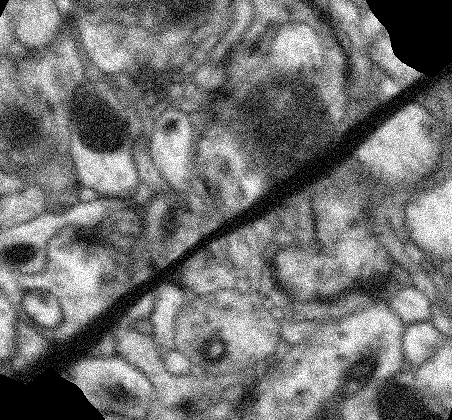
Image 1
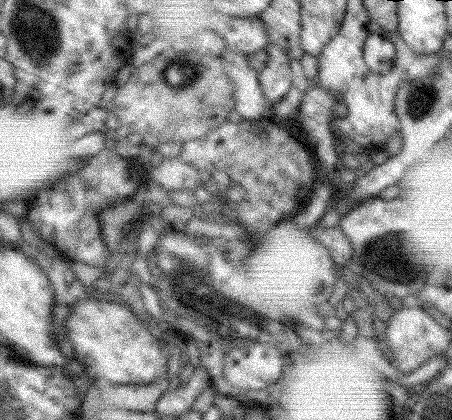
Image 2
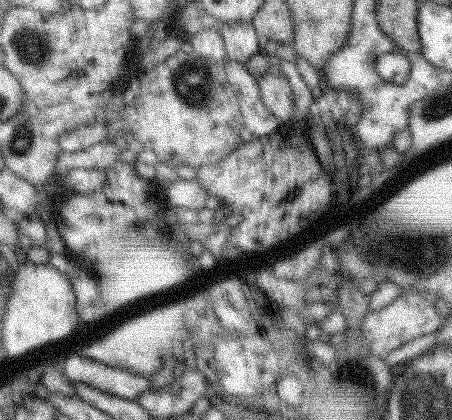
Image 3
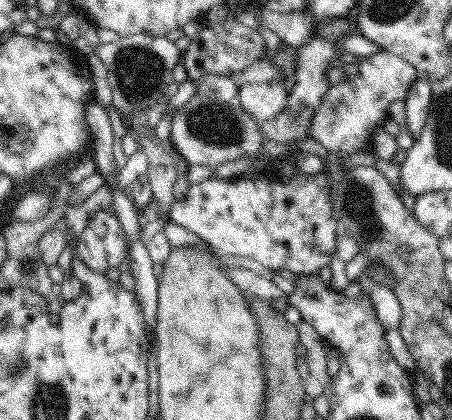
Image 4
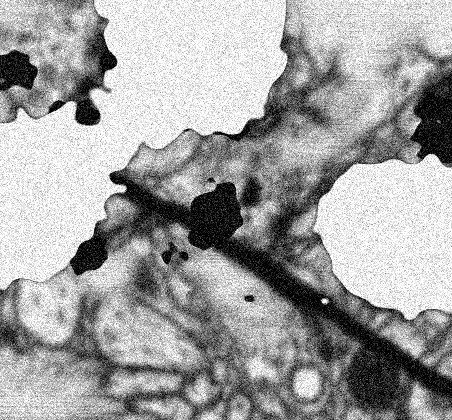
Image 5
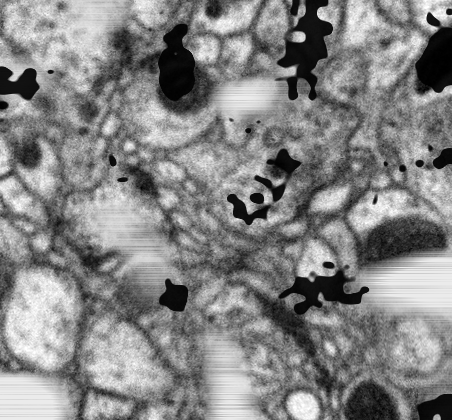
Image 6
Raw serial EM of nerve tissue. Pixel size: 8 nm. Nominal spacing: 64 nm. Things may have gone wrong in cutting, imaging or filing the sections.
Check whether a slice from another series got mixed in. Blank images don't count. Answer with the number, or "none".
4

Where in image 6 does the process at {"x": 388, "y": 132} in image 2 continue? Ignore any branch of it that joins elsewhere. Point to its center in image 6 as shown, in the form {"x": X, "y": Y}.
{"x": 388, "y": 49}

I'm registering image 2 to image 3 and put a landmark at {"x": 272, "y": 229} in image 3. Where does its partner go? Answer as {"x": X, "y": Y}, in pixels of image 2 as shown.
{"x": 272, "y": 209}

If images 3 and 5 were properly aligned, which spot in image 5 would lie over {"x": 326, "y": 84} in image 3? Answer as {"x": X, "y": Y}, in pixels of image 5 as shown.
{"x": 317, "y": 79}

